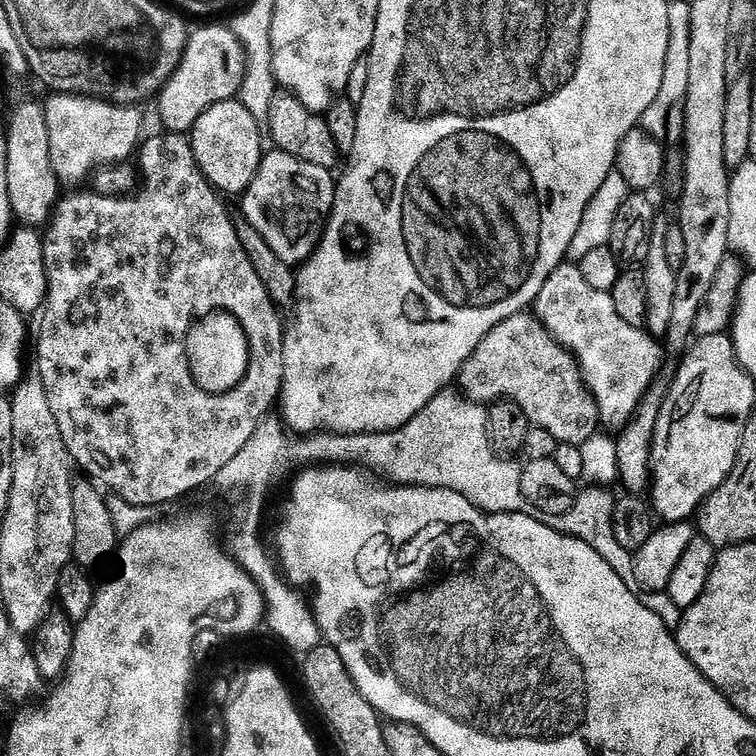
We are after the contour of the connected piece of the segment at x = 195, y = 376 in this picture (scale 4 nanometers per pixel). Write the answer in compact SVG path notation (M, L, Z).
M217 312L197 319L185 340L189 375L205 395L231 392L246 377L250 367L250 343L245 330L231 314Z

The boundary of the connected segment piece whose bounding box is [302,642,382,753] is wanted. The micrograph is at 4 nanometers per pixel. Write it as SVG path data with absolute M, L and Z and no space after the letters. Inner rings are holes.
M321 642L303 657L302 662L304 684L314 698L317 708L324 715L325 722L340 739L339 751L377 753L378 737L382 732L381 717L372 709L369 699L354 686L341 655L331 644ZM368 716L376 716L370 724Z

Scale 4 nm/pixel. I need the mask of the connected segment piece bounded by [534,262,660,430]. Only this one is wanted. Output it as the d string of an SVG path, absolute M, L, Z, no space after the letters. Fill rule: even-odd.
M565 262L552 271L550 278L542 286L540 296L534 305L534 312L540 323L548 329L548 333L576 357L585 383L596 398L601 425L605 429L623 429L636 413L636 407L640 405L646 390L652 385L653 380L657 379L660 348L656 344L659 343L649 336L643 327L635 328L622 322L622 318L618 318L618 310L614 310L611 292L594 290L594 286L590 286L582 278L579 267L572 262Z

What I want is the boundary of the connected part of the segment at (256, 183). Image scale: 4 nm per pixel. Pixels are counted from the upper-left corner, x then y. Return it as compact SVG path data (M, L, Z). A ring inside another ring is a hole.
M279 150L265 151L260 157L260 169L242 196L242 216L262 234L281 263L305 264L320 245L336 197L337 181L334 176L332 180L332 175L329 169L315 168L310 162L302 162Z

